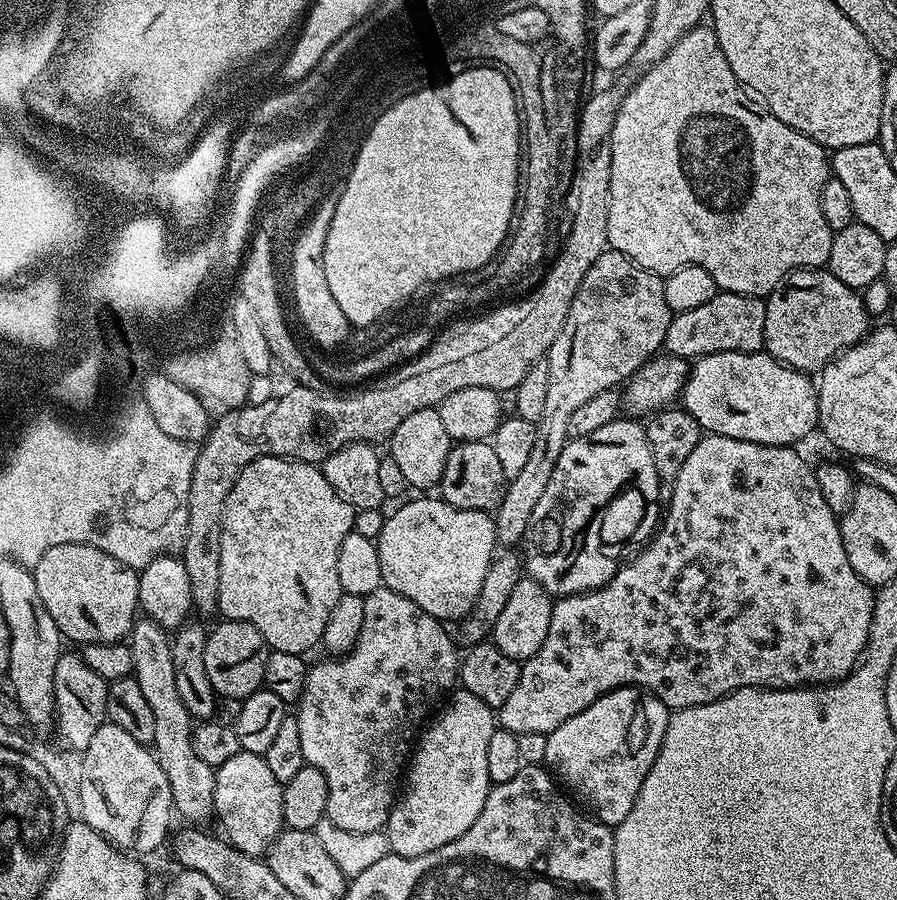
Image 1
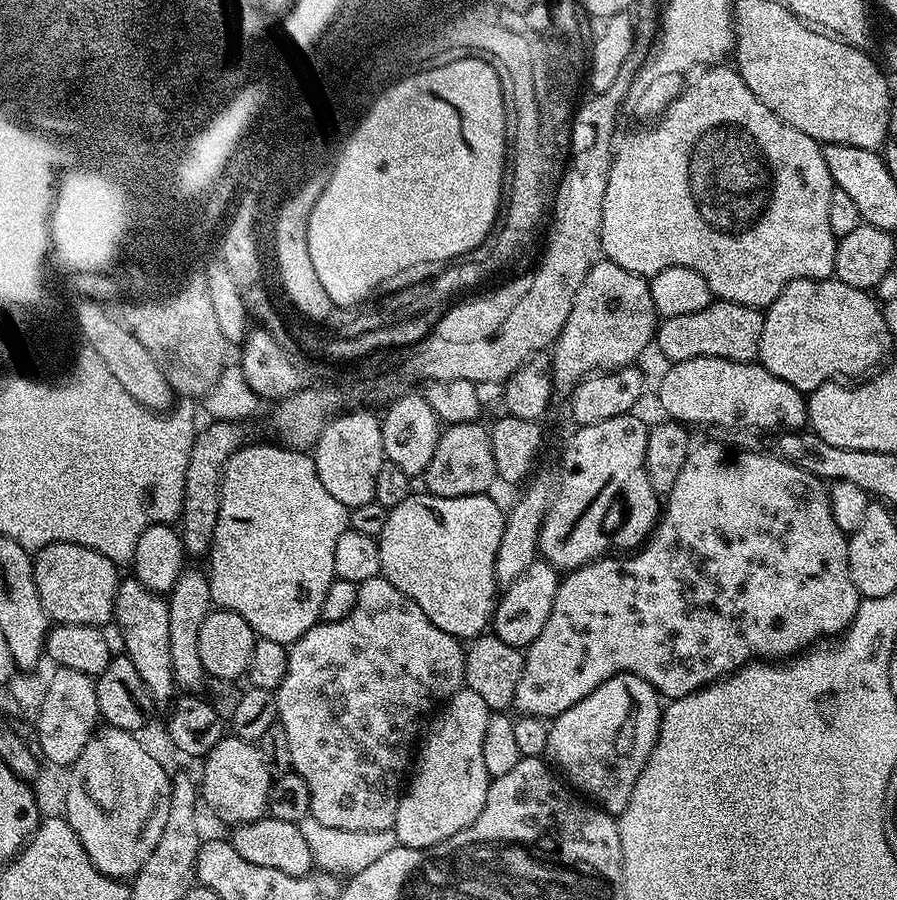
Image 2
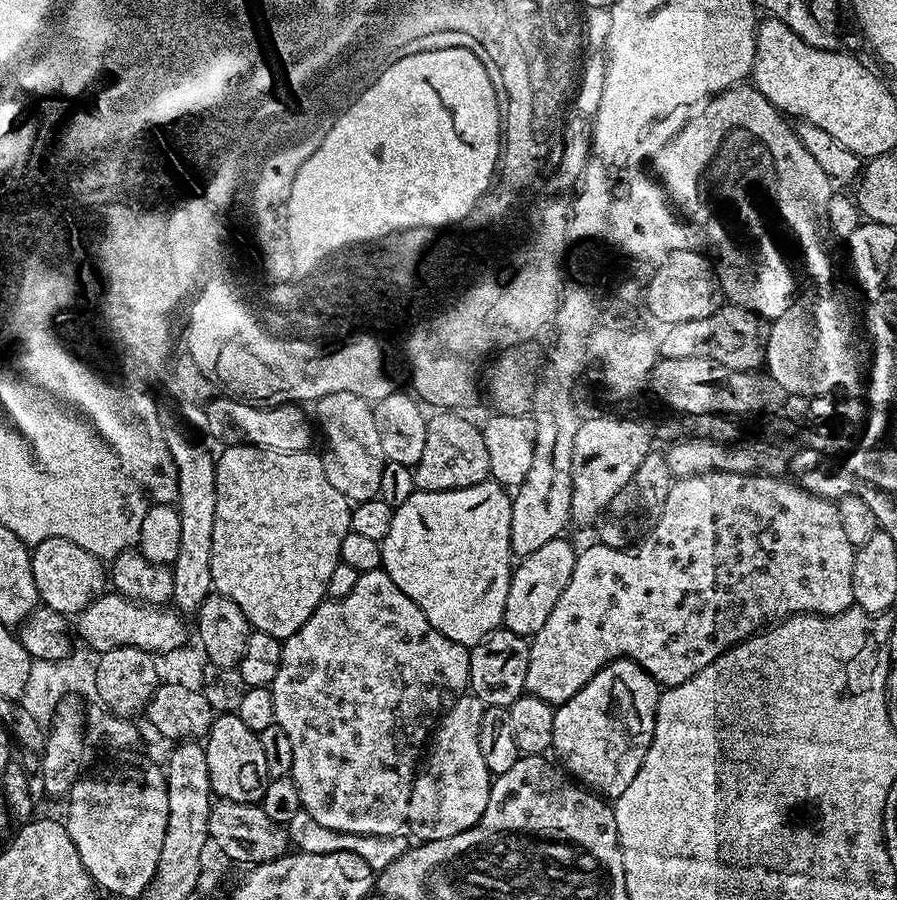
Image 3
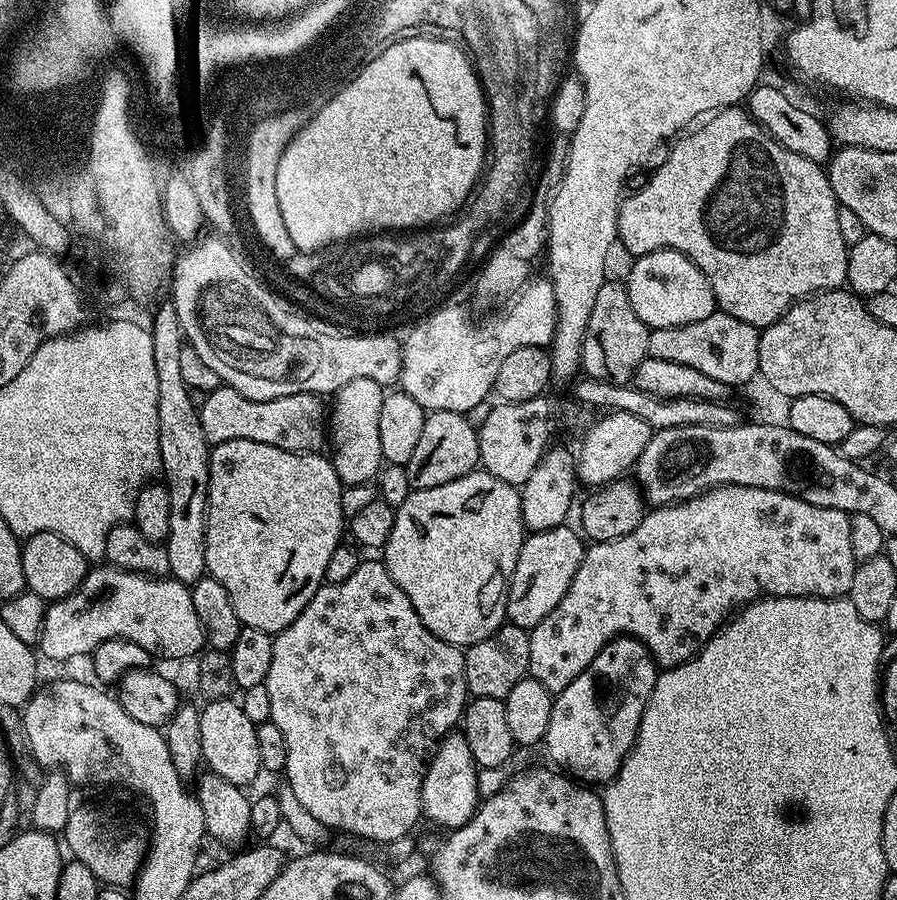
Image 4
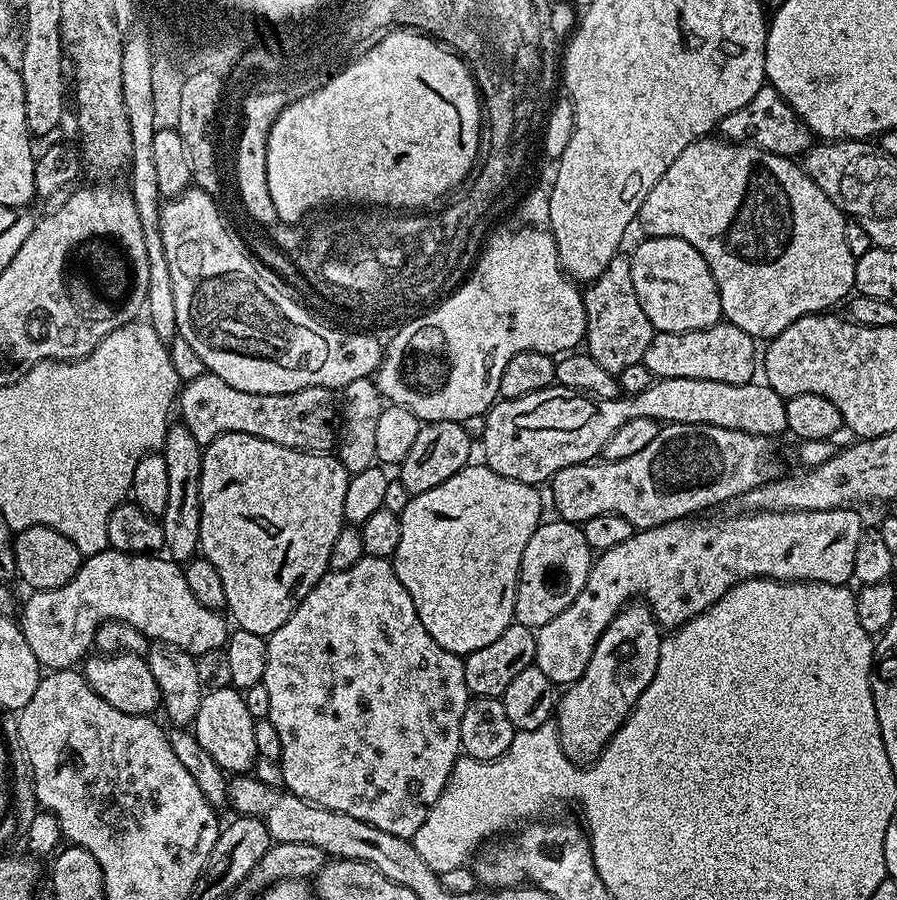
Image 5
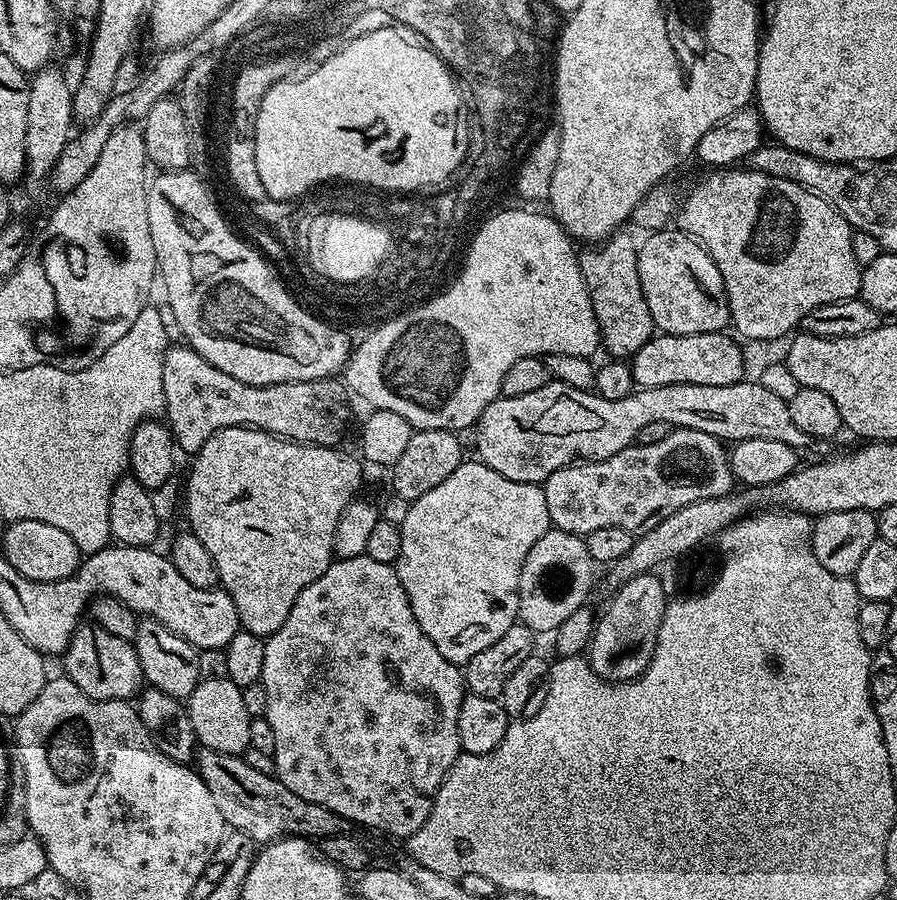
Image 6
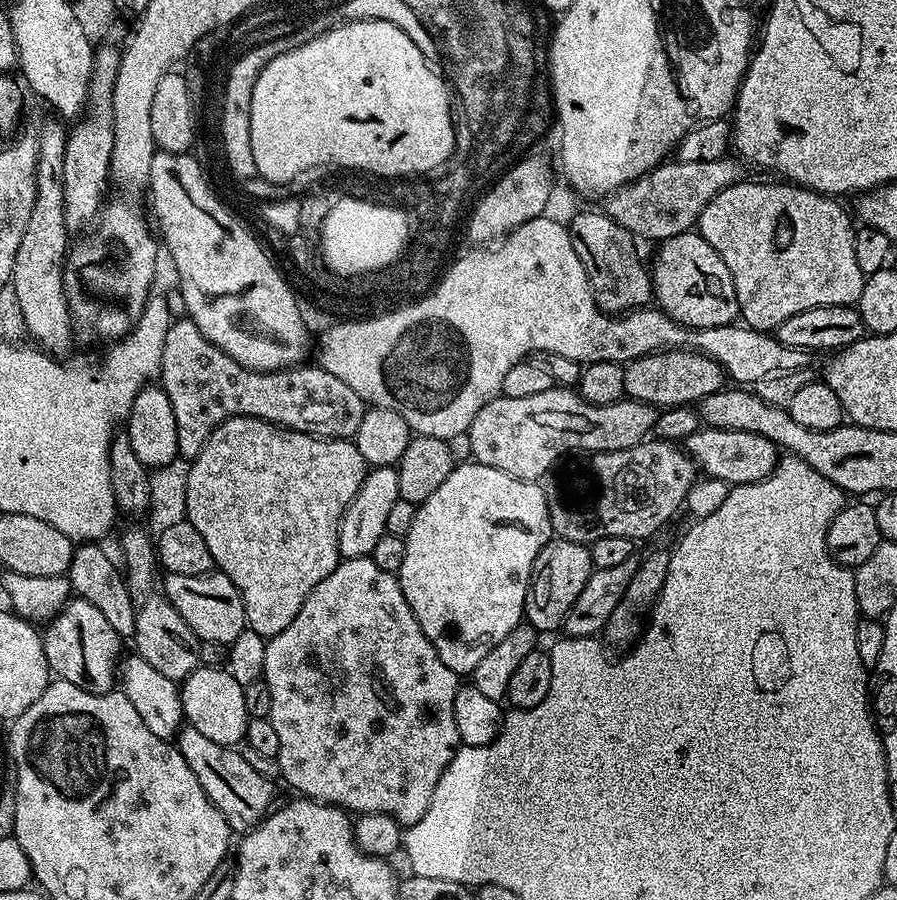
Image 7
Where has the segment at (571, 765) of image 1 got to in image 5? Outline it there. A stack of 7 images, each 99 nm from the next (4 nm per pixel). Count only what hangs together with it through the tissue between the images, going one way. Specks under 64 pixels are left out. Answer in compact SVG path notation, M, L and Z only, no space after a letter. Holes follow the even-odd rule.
M643 602L627 604L610 622L610 626L606 626L606 630L594 646L594 654L590 654L590 662L582 678L578 678L563 689L554 709L554 723L560 738L560 746L569 760L578 765L595 760L600 755L600 751L610 742L613 734L624 725L624 721L632 713L632 707L638 702L642 690L650 686L658 670L661 639L662 629L652 617L652 611Z

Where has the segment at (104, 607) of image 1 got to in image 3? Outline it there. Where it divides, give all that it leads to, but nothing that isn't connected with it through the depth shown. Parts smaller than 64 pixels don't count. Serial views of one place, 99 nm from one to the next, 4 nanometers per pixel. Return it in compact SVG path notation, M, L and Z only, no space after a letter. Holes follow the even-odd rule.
M46 538L38 542L31 553L34 586L38 586L40 604L50 610L71 617L79 614L91 600L105 591L105 565L94 554L90 554L90 550L82 550L82 546L74 546L74 542L66 538Z

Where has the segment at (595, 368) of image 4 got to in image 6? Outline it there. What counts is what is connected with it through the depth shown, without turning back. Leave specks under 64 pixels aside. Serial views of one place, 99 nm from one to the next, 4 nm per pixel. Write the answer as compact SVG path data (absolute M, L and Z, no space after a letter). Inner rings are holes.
M617 230L607 240L588 246L585 252L579 253L582 278L586 282L586 290L590 294L590 302L594 310L594 318L600 327L600 343L609 357L627 361L635 352L642 350L646 342L654 335L654 325L650 318L650 306L646 306L646 298L642 294L642 282L638 282L638 244L624 233Z

